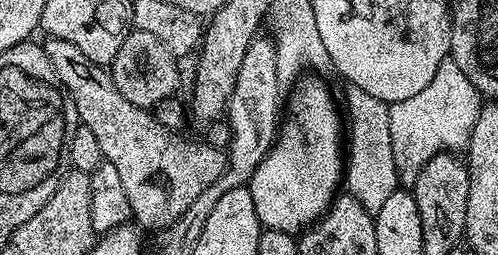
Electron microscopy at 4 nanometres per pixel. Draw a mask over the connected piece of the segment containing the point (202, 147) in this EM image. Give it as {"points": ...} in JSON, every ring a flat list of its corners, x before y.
{"points":[[57,36,45,41,42,47,46,58,50,58,50,66,54,66,58,78,68,91,69,98,74,102,79,123,87,126,94,138,98,138,101,157,118,169,120,181,126,189,126,198,130,201,132,220,144,230,171,228,175,220,188,209,190,202,194,202,194,198,198,198,198,194,202,194,206,186,210,186,224,173,228,165,227,151,216,148,212,142,191,144,190,141,183,140,180,134,160,125,149,109,134,106,134,102,130,102,117,90,105,65,90,62,90,58,86,58,86,54,82,54,82,50,74,46,74,42,66,42]]}

